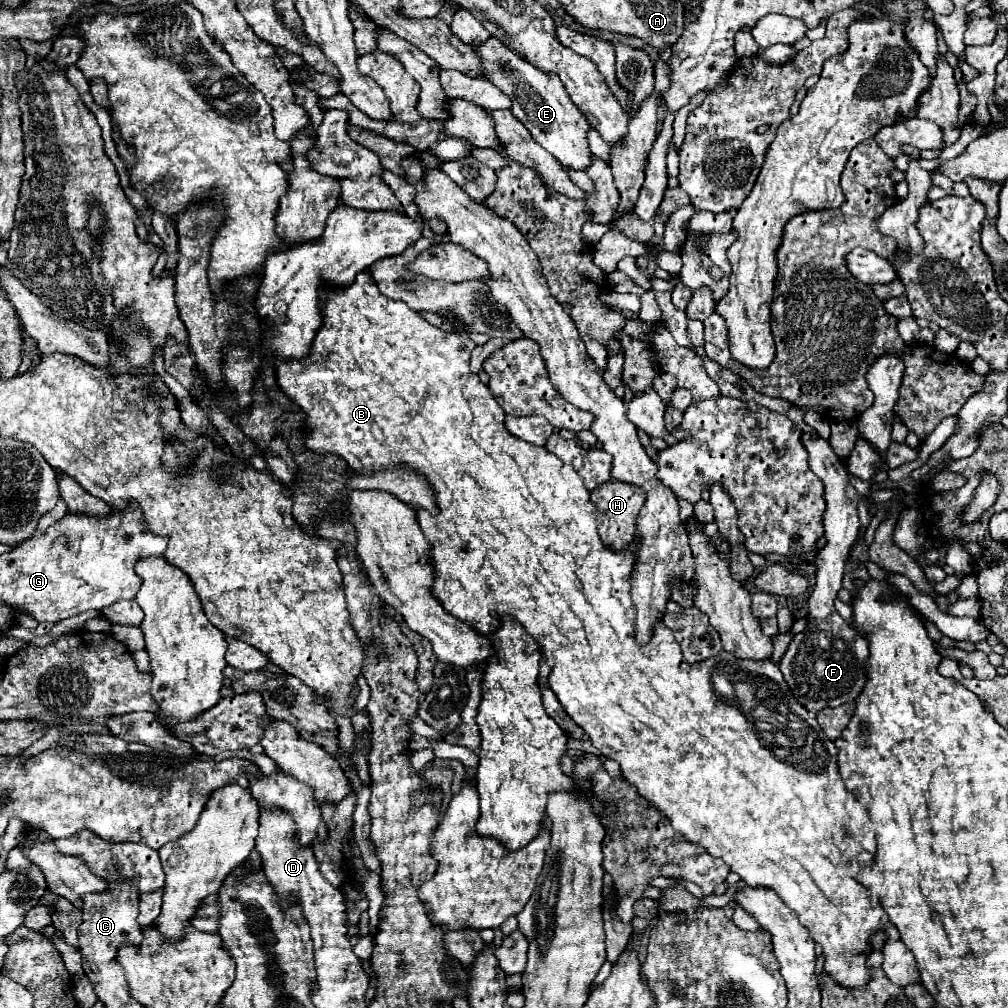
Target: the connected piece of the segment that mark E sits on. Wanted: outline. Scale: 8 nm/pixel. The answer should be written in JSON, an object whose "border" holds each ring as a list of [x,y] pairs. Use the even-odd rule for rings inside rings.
{"border":[[[496,37],[474,47],[474,51],[482,59],[484,79],[492,81],[512,99],[514,117],[522,121],[522,125],[532,133],[534,141],[548,153],[552,153],[564,167],[586,171],[588,163],[592,163],[592,151],[588,145],[590,125],[584,119],[584,113],[568,99],[568,93],[564,91],[560,79],[556,79],[556,75],[546,75],[532,63],[520,59]]]}

